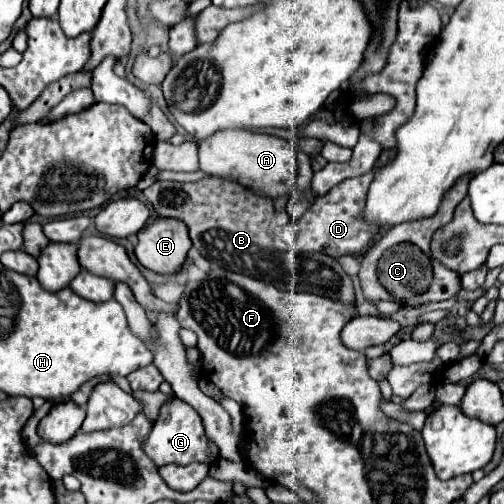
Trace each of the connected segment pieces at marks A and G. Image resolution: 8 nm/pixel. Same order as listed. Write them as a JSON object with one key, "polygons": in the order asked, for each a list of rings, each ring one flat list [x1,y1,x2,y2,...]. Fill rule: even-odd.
{"polygons":[[[221,130,199,142,199,168,211,176,229,176,253,192,277,198,295,188,297,160,291,152,291,142,267,134,253,134,247,130]],[[177,398,167,402,161,408,161,414,159,414,149,438,147,438,145,454,157,466,165,466,165,464,185,466,185,464,191,464,191,462,205,462,207,460,207,436,205,436,199,414,189,404,183,404]]]}

